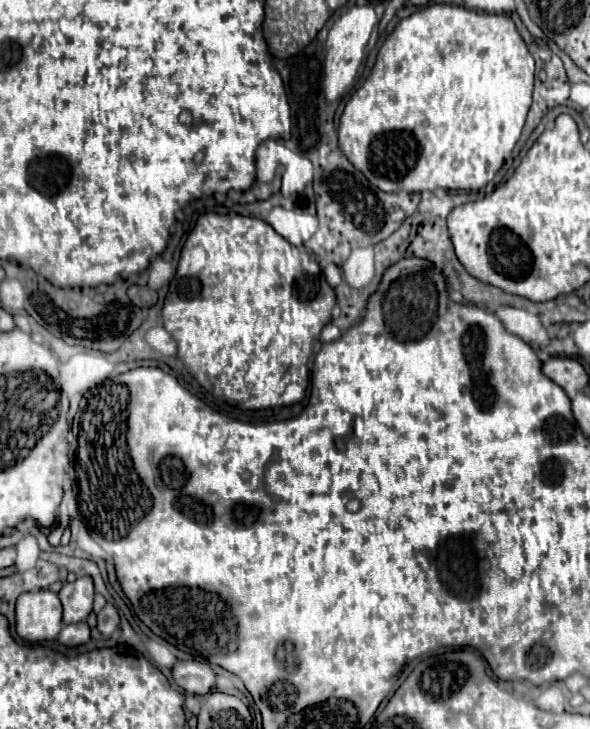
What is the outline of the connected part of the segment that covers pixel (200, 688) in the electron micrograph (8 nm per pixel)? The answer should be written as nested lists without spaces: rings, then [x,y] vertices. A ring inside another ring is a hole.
[[[176,660],[172,666],[172,678],[188,694],[208,694],[216,682],[212,668],[198,660]]]

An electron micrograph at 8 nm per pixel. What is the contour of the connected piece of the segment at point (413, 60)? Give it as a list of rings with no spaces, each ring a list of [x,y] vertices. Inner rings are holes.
[[[428,4],[422,10],[418,10],[418,12],[414,12],[408,18],[398,22],[394,32],[384,40],[382,48],[378,50],[378,58],[376,58],[376,64],[374,64],[370,76],[346,102],[346,108],[340,116],[340,126],[338,126],[340,150],[344,152],[344,156],[348,156],[352,166],[368,178],[370,184],[374,184],[376,188],[380,188],[384,192],[398,192],[398,190],[406,190],[406,192],[430,190],[432,192],[436,188],[446,188],[446,190],[484,188],[494,178],[494,174],[502,168],[502,164],[512,154],[512,150],[520,138],[528,108],[532,104],[534,74],[534,58],[530,56],[522,36],[518,34],[514,22],[508,16],[504,16],[504,14],[478,14],[474,10],[466,10],[466,8],[454,6],[454,4]]]

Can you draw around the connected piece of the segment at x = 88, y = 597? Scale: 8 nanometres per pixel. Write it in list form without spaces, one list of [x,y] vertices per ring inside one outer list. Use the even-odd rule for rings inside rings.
[[[82,576],[72,584],[64,584],[58,592],[58,598],[62,602],[62,622],[64,624],[76,624],[84,622],[86,616],[92,612],[92,598],[94,598],[94,586],[90,576]]]

